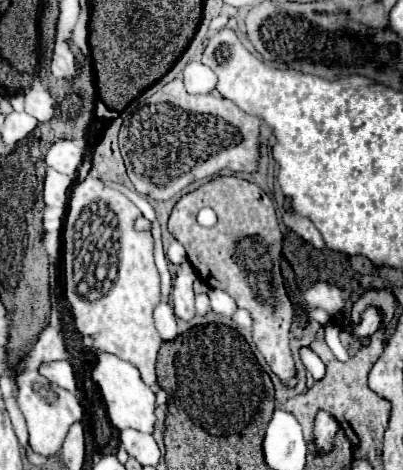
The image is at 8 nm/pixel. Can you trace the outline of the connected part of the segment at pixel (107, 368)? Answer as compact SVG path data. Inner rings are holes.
M98 353L96 355L96 363L92 369L92 379L98 385L102 397L106 399L106 409L108 409L108 417L112 421L112 425L116 429L138 429L142 433L154 433L154 425L156 425L156 395L154 391L142 381L140 371L132 365L126 363L114 355L108 353Z

